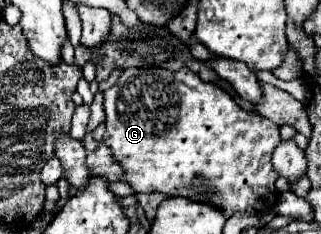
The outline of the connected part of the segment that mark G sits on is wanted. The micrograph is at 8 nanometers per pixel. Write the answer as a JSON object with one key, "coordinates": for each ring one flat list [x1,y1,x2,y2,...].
{"coordinates":[[129,68,103,92,103,98,107,114,103,142,109,146,113,160,123,168,123,182,129,182,135,194,161,192,167,198,183,196,193,202,207,202,223,210,225,218,231,218,235,212,261,214,277,202,275,180,279,176,273,170,271,156,281,142,279,126,259,114,245,112,219,86,199,82,197,88,189,88,165,68]]}

